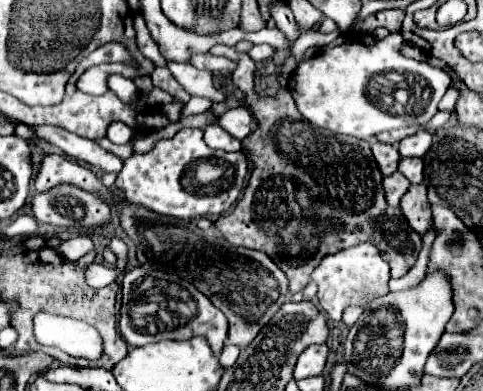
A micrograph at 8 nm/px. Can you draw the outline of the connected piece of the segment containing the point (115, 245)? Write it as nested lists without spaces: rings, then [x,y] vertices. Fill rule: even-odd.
[[[113,238],[111,242],[109,242],[109,246],[111,246],[111,250],[115,252],[115,256],[117,256],[117,262],[115,262],[115,270],[119,272],[119,280],[121,280],[121,276],[125,274],[125,264],[127,264],[127,254],[129,254],[129,248],[127,248],[127,244],[121,240],[121,238]]]

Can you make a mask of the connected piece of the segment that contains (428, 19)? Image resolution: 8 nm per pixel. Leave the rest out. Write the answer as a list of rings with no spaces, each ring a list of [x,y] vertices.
[[[437,6],[415,12],[415,24],[421,28],[439,28],[435,22],[435,10],[437,10]]]

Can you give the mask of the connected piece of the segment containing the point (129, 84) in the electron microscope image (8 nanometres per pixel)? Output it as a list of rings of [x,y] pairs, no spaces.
[[[111,74],[109,78],[107,78],[107,82],[109,82],[109,88],[113,90],[113,92],[117,92],[117,96],[121,96],[121,100],[125,100],[125,102],[131,102],[131,100],[135,100],[137,98],[137,86],[133,84],[133,80],[129,80],[129,78],[125,78],[125,76],[121,76],[121,74]]]

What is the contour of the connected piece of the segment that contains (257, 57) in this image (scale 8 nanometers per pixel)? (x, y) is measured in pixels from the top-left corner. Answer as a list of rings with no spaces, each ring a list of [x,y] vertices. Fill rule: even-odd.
[[[259,44],[259,46],[253,46],[247,54],[251,56],[253,62],[261,64],[261,62],[267,62],[267,60],[273,56],[273,48],[267,46],[267,44]]]

